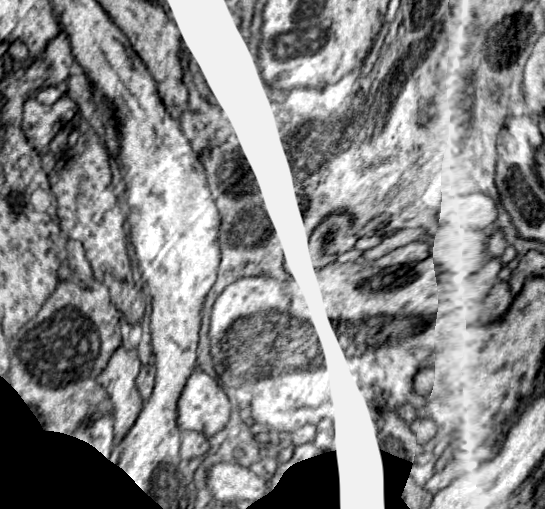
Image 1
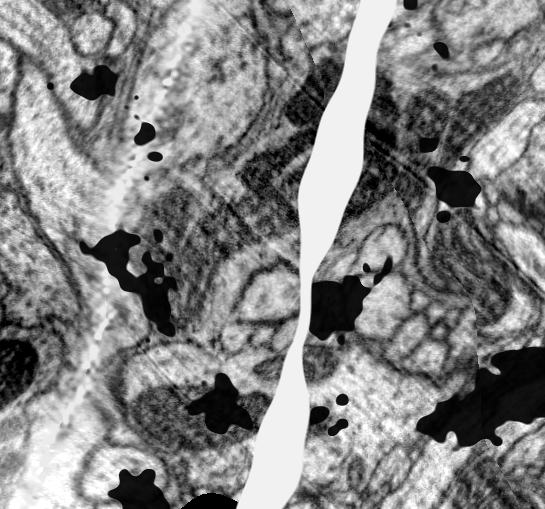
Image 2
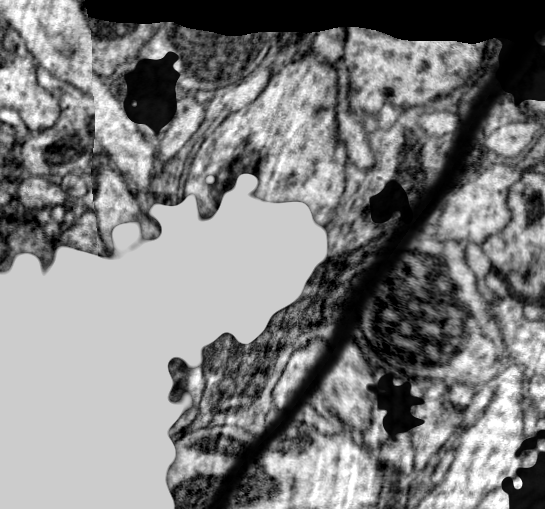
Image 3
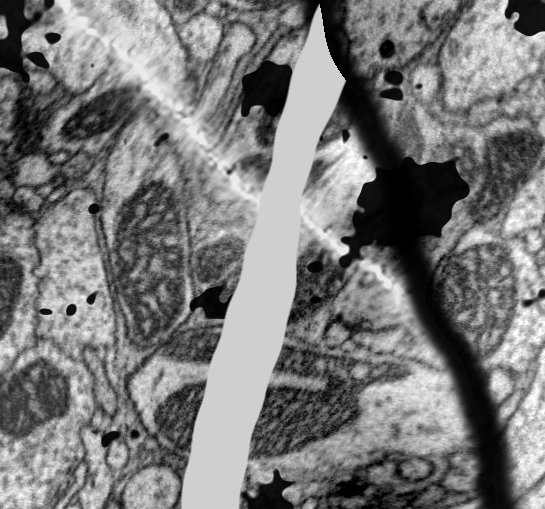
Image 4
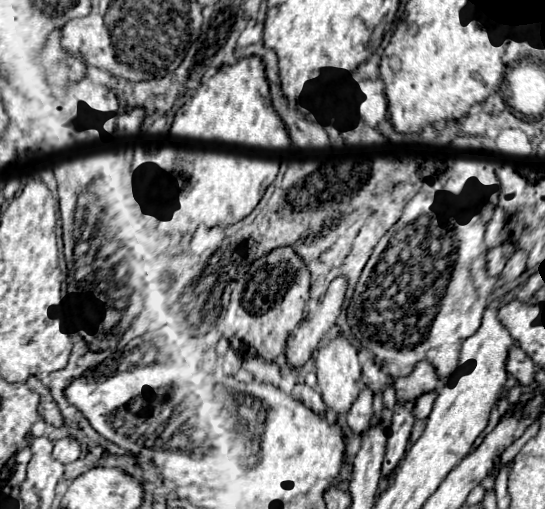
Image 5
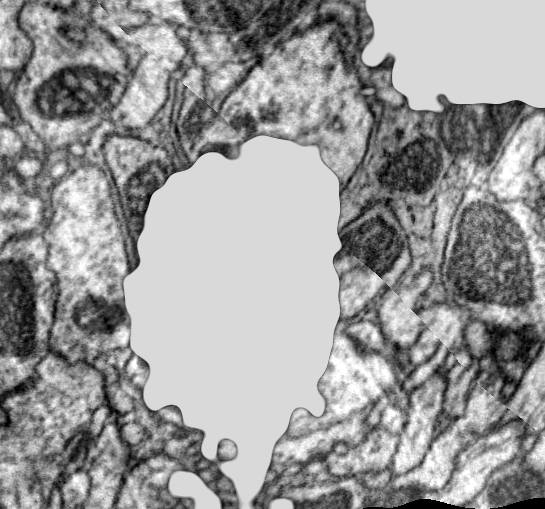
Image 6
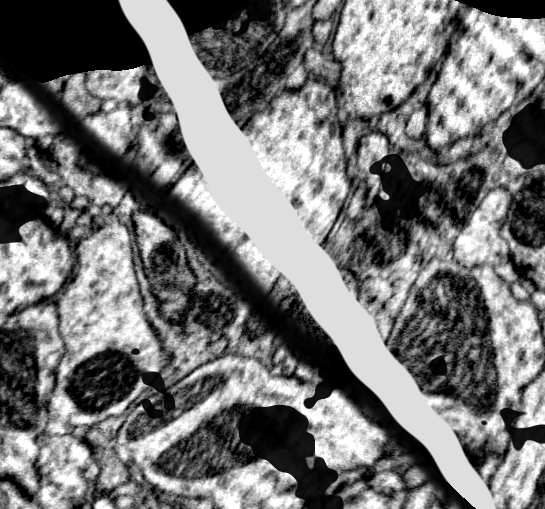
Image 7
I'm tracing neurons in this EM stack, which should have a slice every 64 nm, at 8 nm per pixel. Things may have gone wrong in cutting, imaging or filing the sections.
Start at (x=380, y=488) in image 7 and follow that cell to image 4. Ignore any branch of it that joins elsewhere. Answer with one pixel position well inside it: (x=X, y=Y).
(x=467, y=465)

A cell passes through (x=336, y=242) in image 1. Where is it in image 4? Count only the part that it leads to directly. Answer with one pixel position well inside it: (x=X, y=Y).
(x=335, y=335)

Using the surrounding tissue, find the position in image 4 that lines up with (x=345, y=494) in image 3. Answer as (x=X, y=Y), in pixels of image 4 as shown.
(x=455, y=424)

